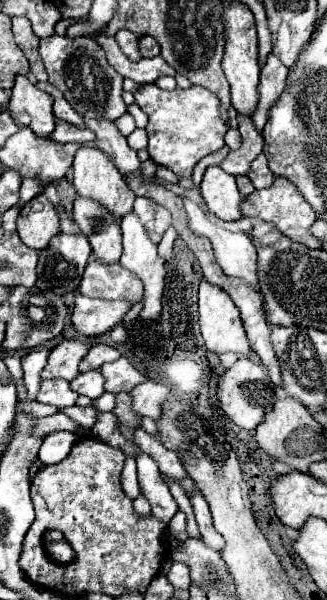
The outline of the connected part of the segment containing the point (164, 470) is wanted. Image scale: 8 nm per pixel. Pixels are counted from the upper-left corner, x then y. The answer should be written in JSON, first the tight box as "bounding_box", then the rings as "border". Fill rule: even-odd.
{"bounding_box":[135,428,195,492],"border":[[[137,428],[135,430],[135,436],[139,436],[139,444],[143,444],[143,448],[147,448],[147,452],[151,452],[151,456],[155,456],[155,462],[159,464],[159,470],[161,474],[169,474],[177,480],[183,482],[183,488],[187,492],[191,492],[191,488],[195,488],[195,484],[189,480],[179,456],[173,452],[173,450],[167,450],[159,438],[151,436],[149,432],[145,432],[143,428]]]}

